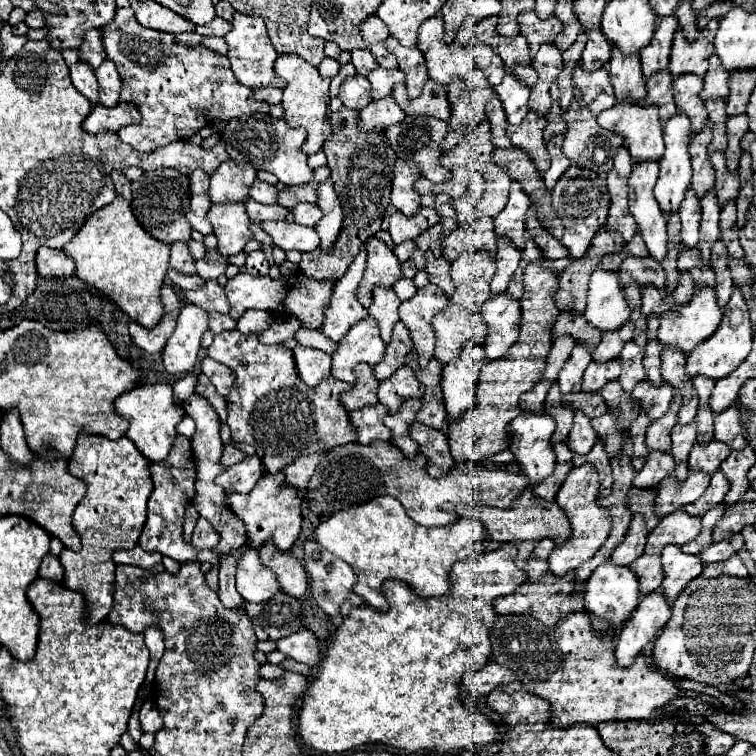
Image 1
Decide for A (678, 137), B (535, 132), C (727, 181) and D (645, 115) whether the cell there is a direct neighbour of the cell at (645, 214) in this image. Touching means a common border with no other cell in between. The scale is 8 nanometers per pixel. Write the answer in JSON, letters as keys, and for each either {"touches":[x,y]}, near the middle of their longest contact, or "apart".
{"A":{"touches":[653,190]},"B":"apart","C":"apart","D":{"touches":[645,161]}}

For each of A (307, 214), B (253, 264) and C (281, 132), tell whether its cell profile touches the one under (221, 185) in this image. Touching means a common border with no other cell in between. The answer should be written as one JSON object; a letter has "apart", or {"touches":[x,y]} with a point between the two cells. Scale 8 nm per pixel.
{"A":"apart","B":"apart","C":{"touches":[244,162]}}

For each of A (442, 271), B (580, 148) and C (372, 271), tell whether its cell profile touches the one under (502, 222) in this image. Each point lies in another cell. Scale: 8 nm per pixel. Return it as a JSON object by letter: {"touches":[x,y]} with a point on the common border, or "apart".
{"A":"apart","B":"apart","C":"apart"}

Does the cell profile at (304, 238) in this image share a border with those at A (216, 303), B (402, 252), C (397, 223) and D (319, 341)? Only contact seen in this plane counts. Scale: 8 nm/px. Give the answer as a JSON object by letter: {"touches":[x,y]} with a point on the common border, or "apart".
{"A":"apart","B":"apart","C":"apart","D":"apart"}

